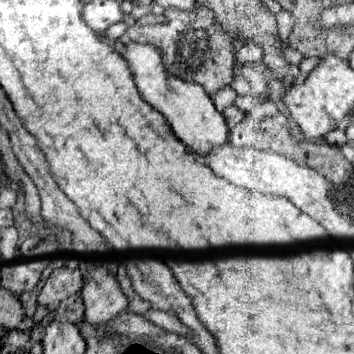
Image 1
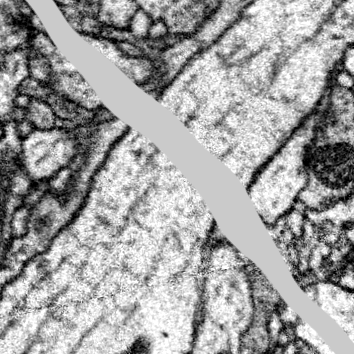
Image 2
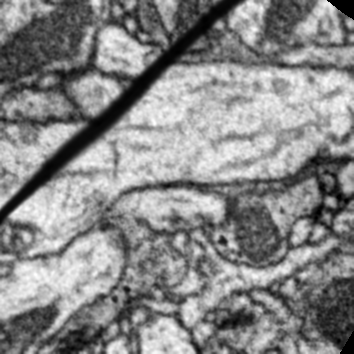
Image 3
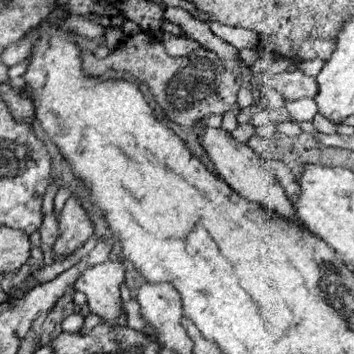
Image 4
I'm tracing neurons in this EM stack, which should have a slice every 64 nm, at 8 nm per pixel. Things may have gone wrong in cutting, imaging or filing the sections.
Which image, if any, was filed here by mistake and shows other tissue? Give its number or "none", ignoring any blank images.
none

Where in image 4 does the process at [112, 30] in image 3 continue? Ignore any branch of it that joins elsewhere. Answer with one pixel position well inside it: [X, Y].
[101, 284]

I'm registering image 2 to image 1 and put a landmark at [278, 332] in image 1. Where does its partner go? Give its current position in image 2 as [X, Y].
[43, 339]

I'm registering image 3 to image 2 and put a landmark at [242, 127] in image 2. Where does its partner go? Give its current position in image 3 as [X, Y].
[218, 146]

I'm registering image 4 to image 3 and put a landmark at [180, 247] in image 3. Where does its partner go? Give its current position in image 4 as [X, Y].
[253, 124]

